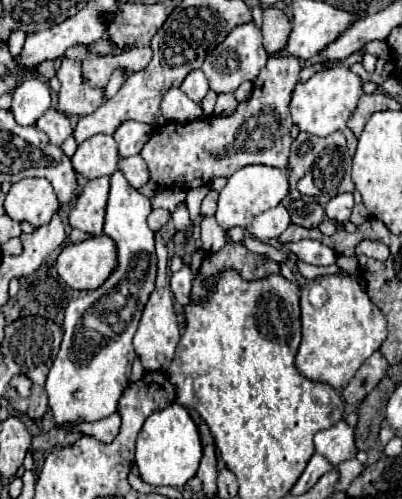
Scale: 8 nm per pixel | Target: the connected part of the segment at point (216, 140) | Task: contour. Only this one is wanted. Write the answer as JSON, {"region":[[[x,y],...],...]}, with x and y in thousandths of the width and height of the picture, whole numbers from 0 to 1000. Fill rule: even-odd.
{"region":[[[672,114],[632,162],[627,194],[592,210],[572,234],[517,234],[478,246],[413,246],[383,259],[348,311],[368,327],[373,363],[393,375],[502,375],[537,355],[572,355],[612,331],[672,331],[711,339],[721,311],[721,190],[746,154],[736,114]]]}

